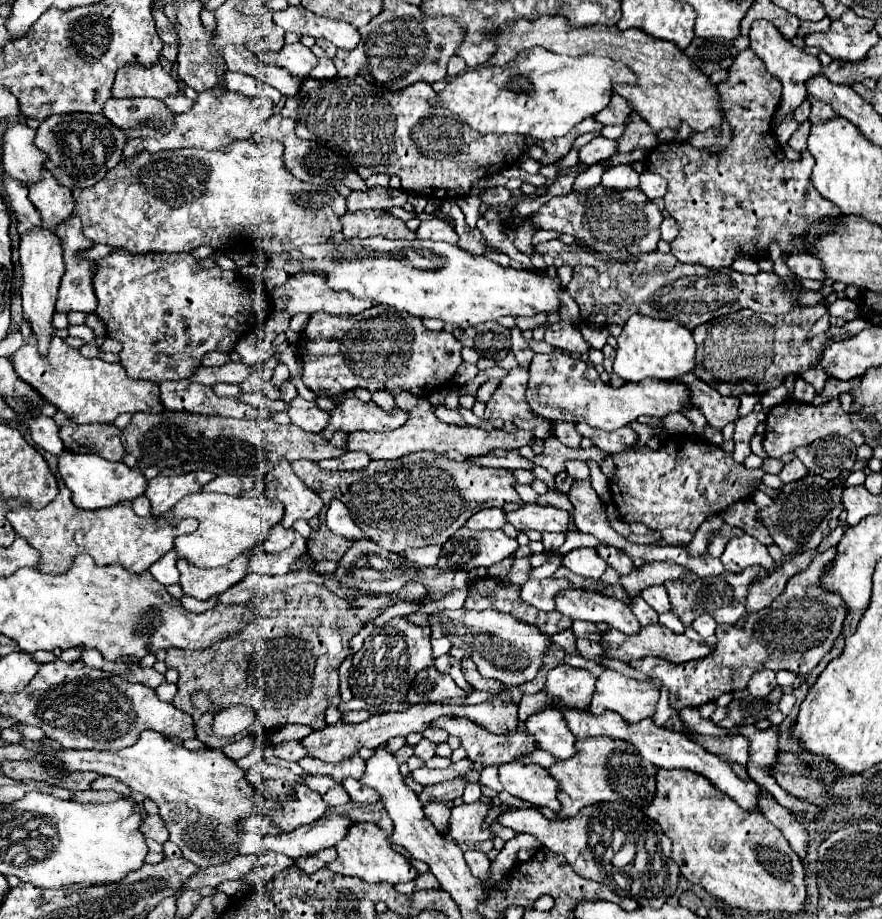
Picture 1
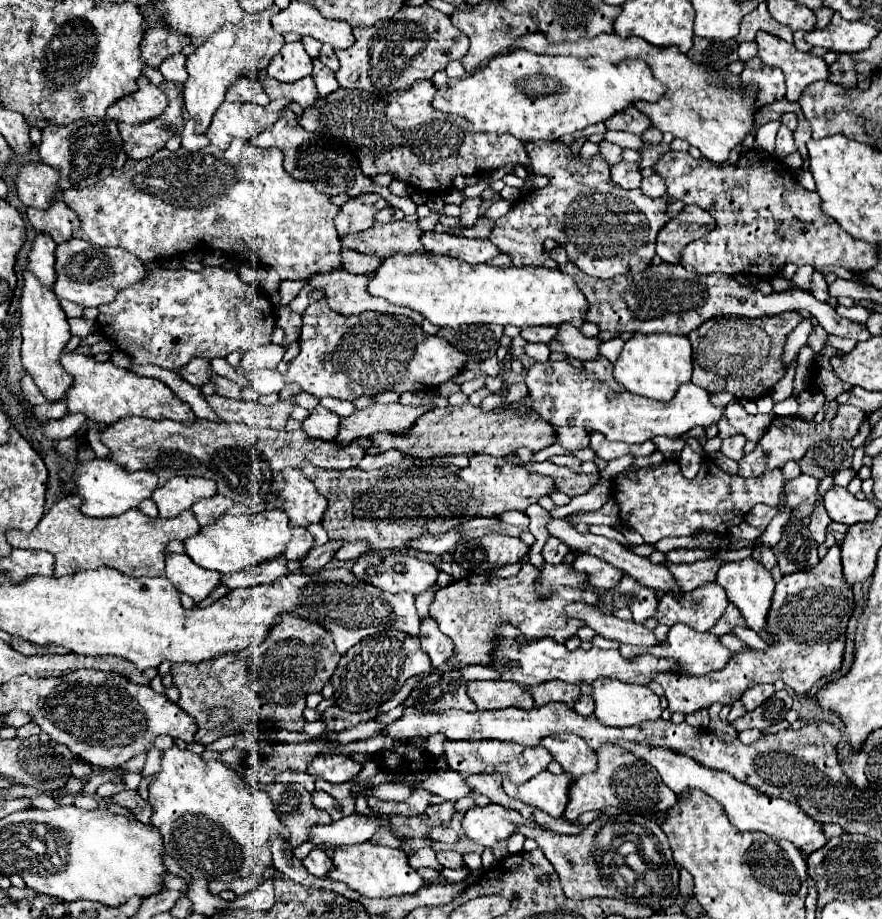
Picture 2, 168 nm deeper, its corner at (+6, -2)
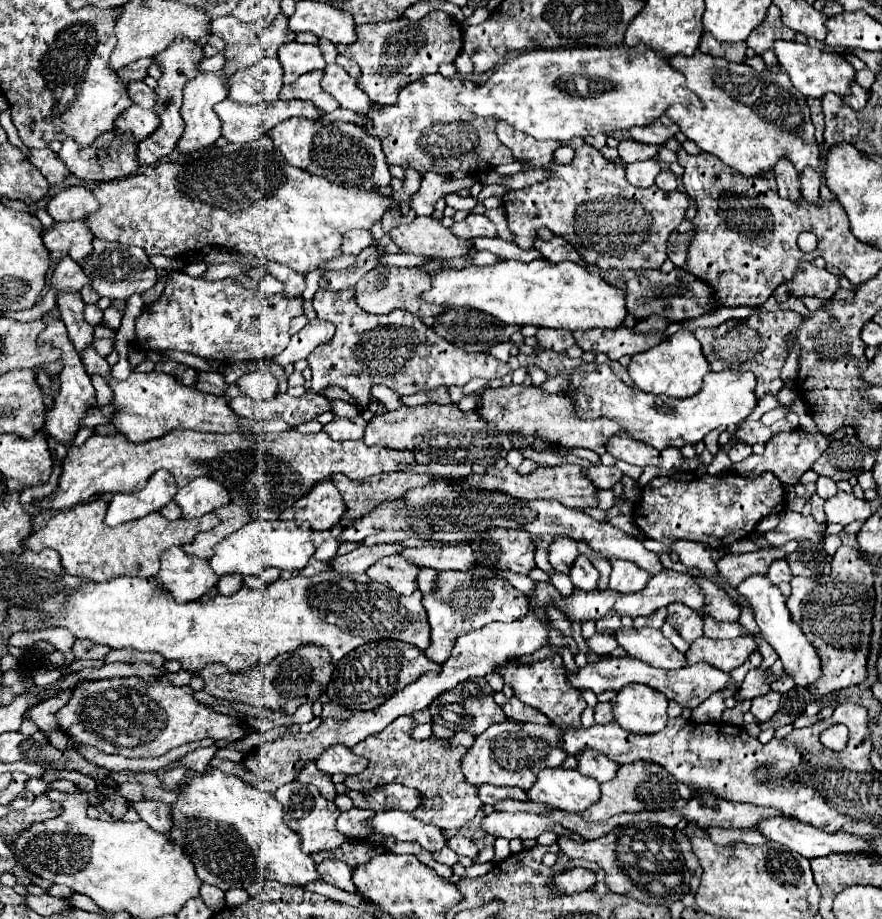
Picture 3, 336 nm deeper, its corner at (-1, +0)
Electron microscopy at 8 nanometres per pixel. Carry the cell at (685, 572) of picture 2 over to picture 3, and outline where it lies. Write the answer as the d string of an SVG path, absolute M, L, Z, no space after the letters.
M778 548L756 550L748 554L726 554L718 560L718 572L728 580L732 588L736 588L742 578L750 574L766 574L770 562L778 558L786 558L786 554Z

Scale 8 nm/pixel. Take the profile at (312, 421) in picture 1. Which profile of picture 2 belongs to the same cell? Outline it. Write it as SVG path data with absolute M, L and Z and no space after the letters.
M317 406L309 414L309 418L303 420L303 430L311 438L321 438L321 440L335 440L339 436L339 426L341 418L323 406Z

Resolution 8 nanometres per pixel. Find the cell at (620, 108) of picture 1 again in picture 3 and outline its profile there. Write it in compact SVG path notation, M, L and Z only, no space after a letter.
M662 116L662 118L656 118L650 126L636 126L636 128L630 128L630 138L634 138L636 142L644 142L644 144L664 144L668 138L672 138L676 132L678 132L678 126Z

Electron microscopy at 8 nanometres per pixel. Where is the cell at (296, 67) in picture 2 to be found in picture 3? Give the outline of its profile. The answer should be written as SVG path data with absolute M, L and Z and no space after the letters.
M290 42L286 46L280 46L278 60L284 68L284 84L292 84L298 76L306 72L326 68L324 56L316 44Z

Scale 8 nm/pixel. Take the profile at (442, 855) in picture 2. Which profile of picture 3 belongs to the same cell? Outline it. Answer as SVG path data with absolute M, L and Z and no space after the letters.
M444 846L442 850L438 850L438 852L434 852L432 854L440 864L446 864L446 866L454 866L456 862L458 862L458 854L454 852L454 850L450 850L448 846Z

